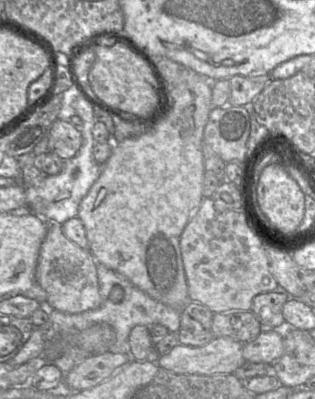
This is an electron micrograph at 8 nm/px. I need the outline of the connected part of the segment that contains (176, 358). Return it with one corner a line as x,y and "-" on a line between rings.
215,337
203,346
178,344
156,363
176,374
234,374
245,362
243,345
227,337

